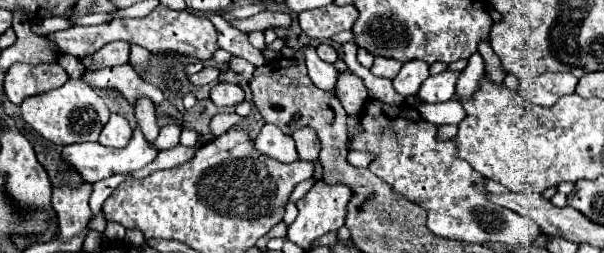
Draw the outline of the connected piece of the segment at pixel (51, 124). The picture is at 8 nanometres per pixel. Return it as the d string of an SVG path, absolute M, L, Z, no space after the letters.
M68 80L64 86L50 90L46 94L30 96L22 102L22 118L46 140L68 146L86 140L98 140L104 124L108 122L110 110L100 98L100 94L84 80Z

